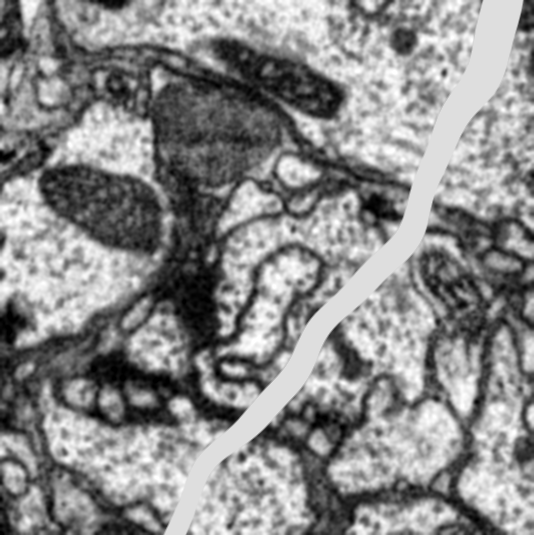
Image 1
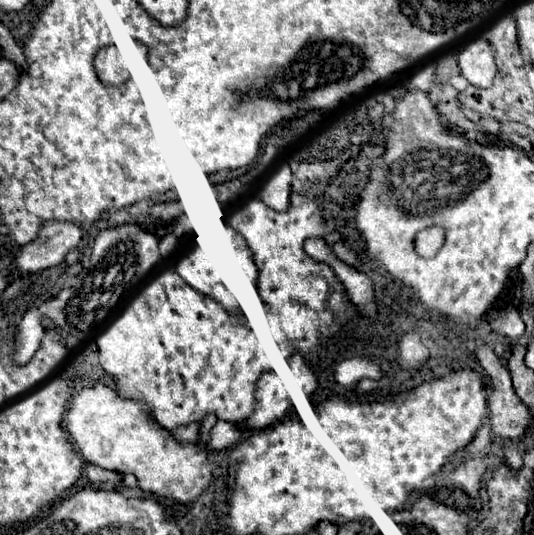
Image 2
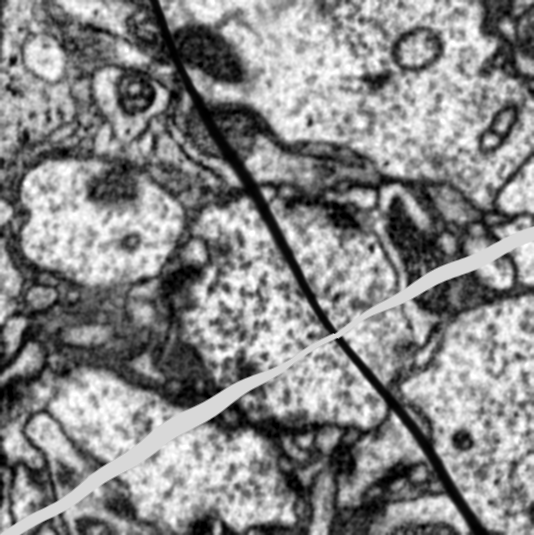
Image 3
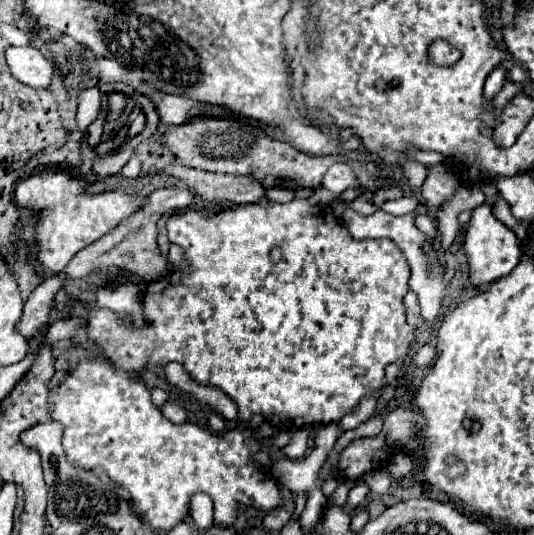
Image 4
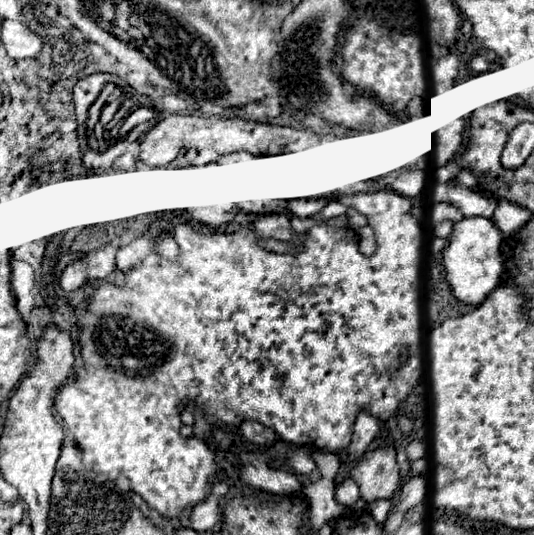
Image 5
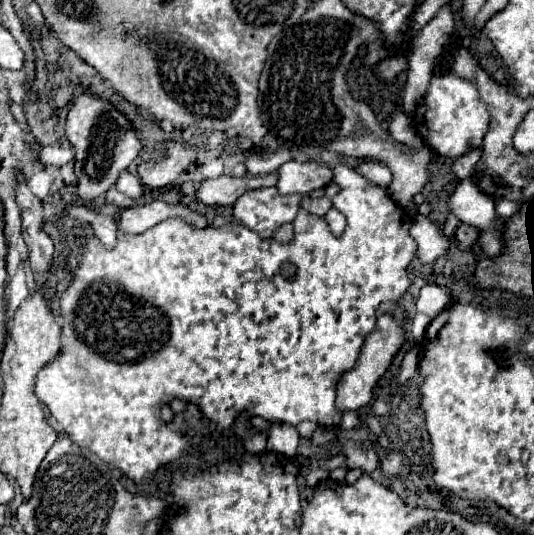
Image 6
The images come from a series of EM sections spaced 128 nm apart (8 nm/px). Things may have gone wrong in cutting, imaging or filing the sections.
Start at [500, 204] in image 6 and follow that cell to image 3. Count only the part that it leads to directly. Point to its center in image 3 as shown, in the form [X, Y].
[525, 194]

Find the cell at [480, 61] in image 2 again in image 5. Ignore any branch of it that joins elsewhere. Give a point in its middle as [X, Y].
[20, 41]

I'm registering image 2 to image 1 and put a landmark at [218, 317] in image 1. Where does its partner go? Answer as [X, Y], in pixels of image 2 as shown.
[298, 309]

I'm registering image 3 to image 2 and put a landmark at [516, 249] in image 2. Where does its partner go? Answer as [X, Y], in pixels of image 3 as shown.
[36, 258]

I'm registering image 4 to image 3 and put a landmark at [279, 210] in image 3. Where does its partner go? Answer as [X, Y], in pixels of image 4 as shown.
[298, 213]

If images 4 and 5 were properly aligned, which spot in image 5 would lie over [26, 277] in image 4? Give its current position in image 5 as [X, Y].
[38, 293]

